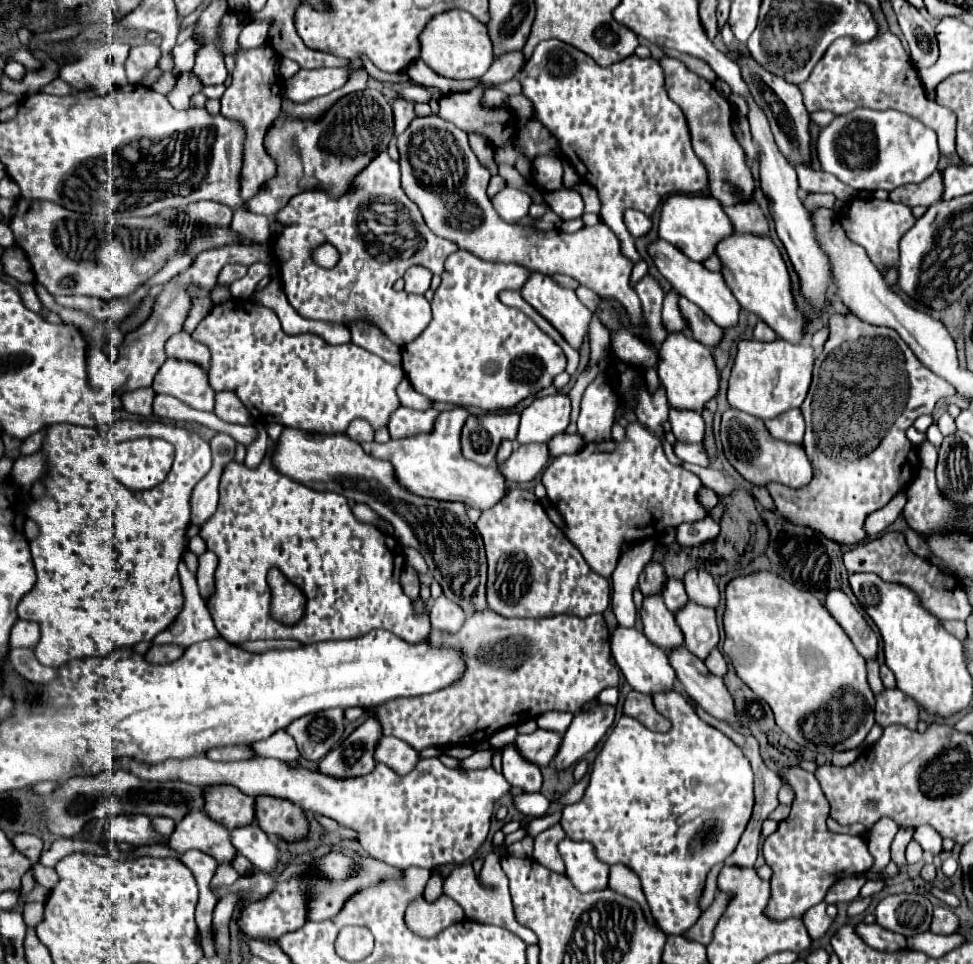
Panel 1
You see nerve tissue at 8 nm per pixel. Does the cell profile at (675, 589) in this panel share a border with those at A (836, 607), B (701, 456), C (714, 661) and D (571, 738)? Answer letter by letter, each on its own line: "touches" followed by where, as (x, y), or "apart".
A: apart
B: apart
C: apart
D: apart

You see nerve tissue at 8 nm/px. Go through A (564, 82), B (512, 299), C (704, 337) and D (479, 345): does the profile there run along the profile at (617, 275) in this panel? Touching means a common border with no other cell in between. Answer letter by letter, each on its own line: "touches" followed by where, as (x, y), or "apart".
A: touches (619, 239)
B: apart
C: apart
D: touches (494, 261)

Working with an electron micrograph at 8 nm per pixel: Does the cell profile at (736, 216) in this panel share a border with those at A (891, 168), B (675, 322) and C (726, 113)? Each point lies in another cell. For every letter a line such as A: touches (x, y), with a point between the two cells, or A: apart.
A: apart
B: apart
C: touches (739, 204)

